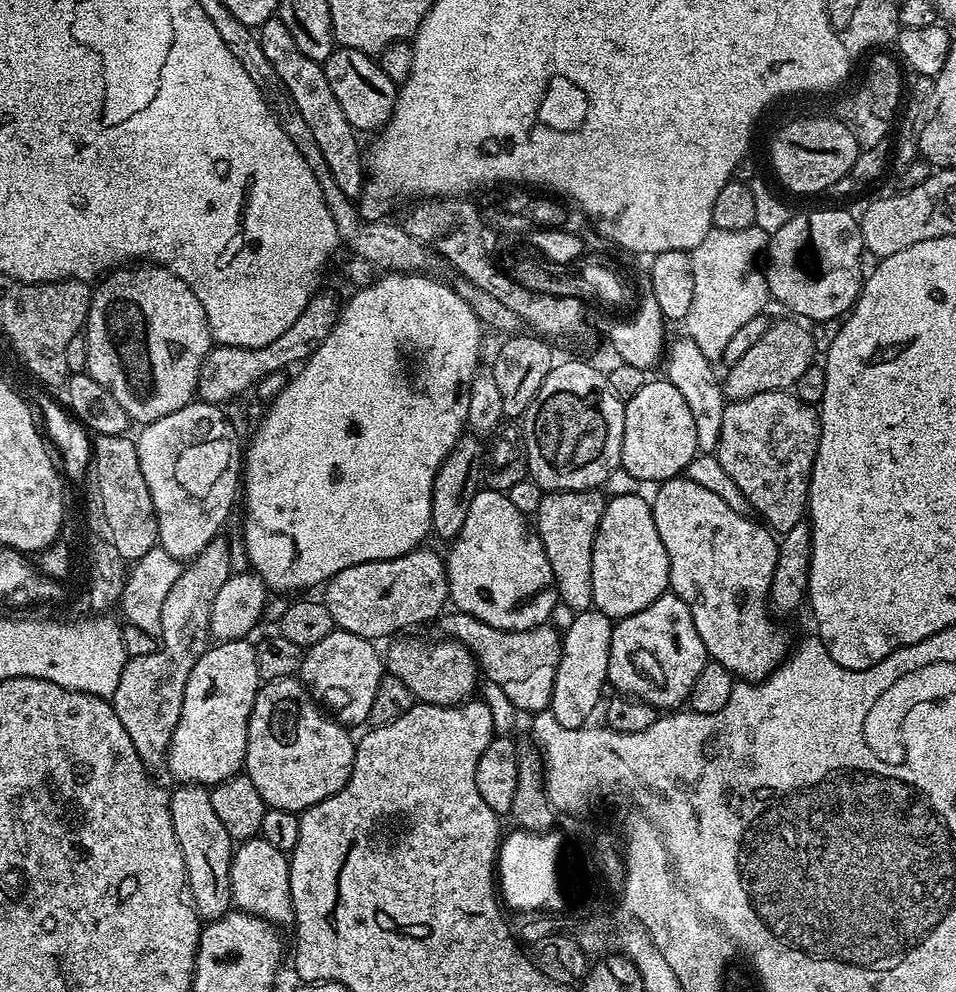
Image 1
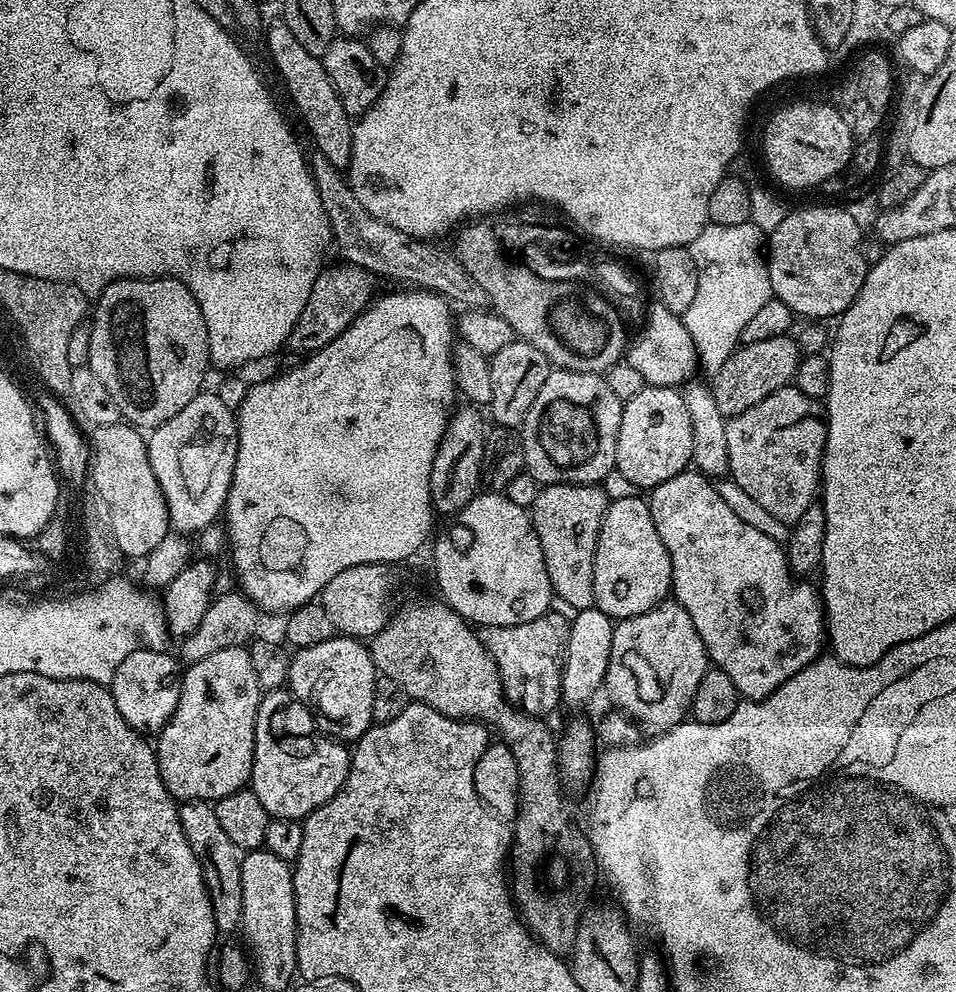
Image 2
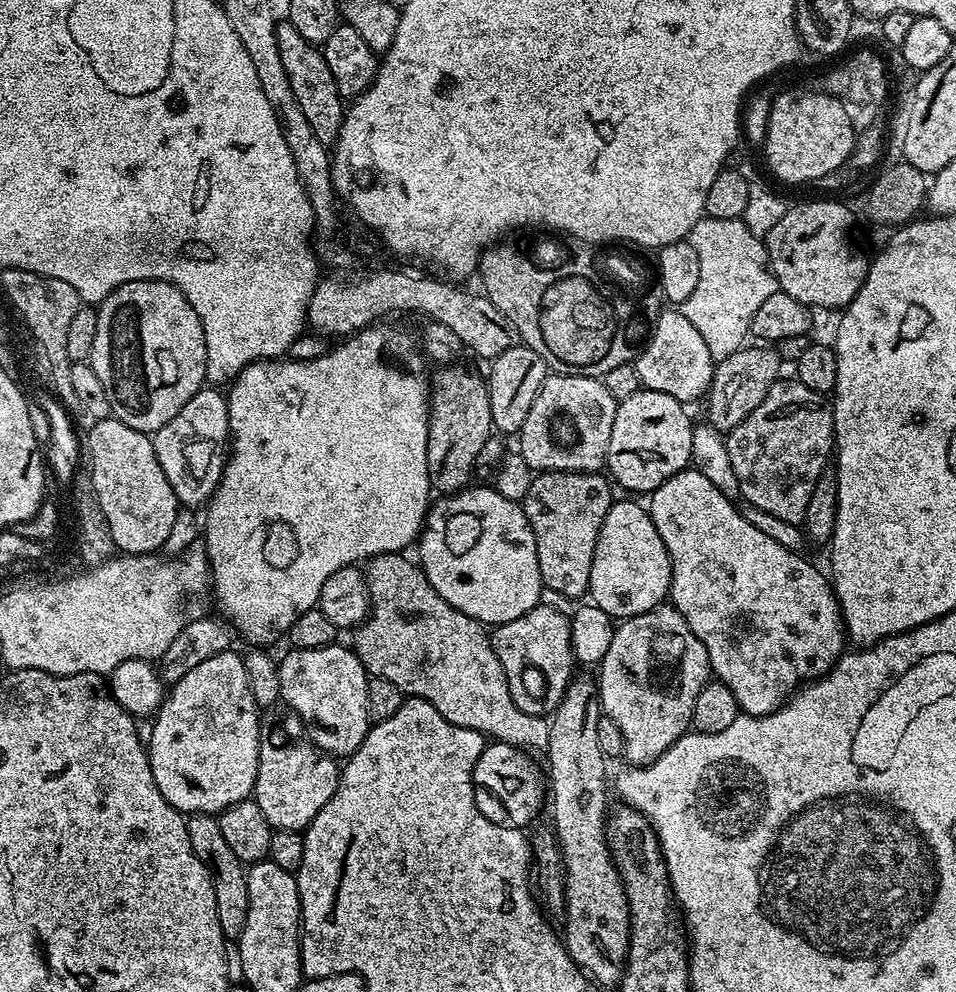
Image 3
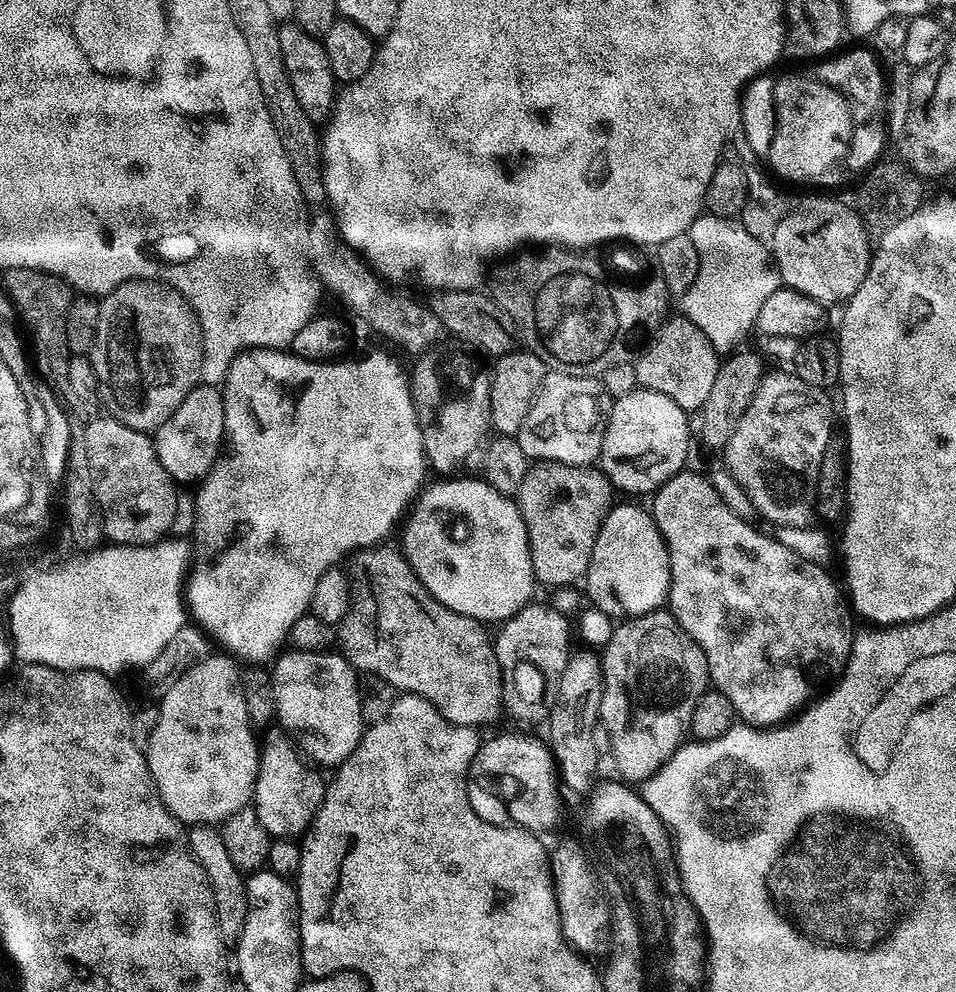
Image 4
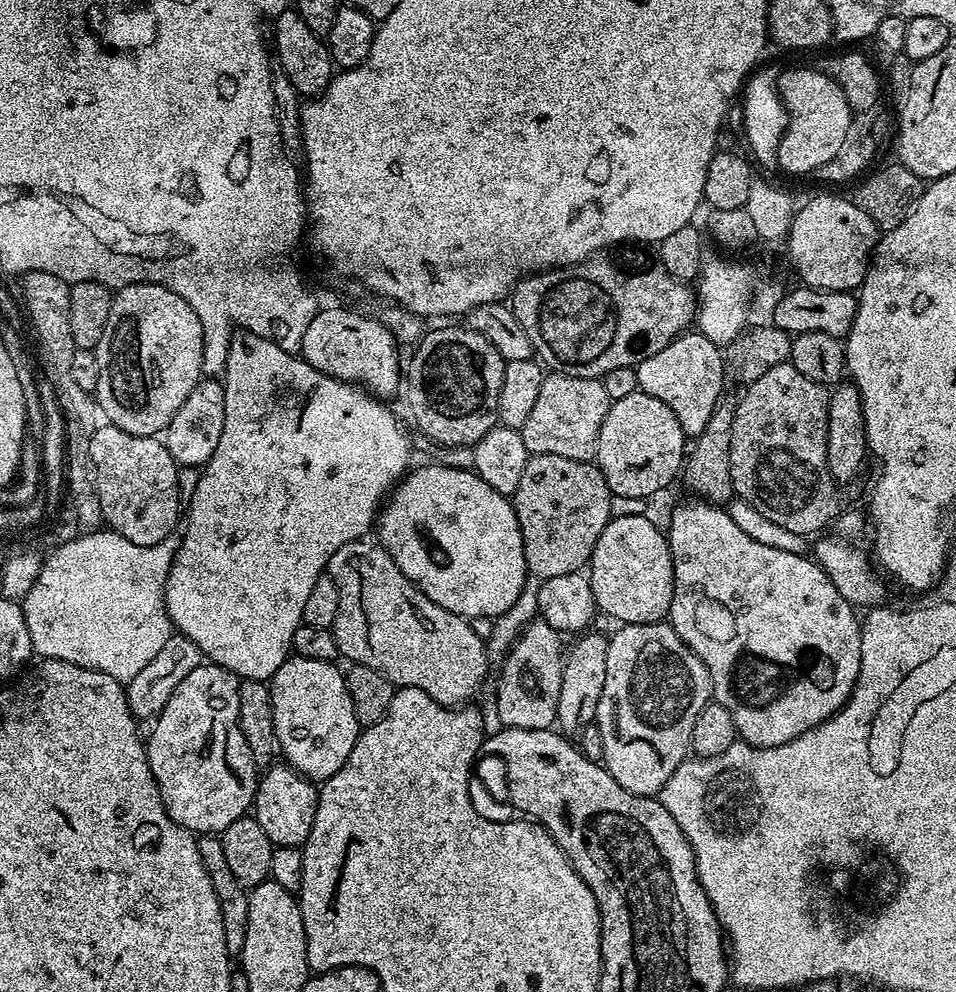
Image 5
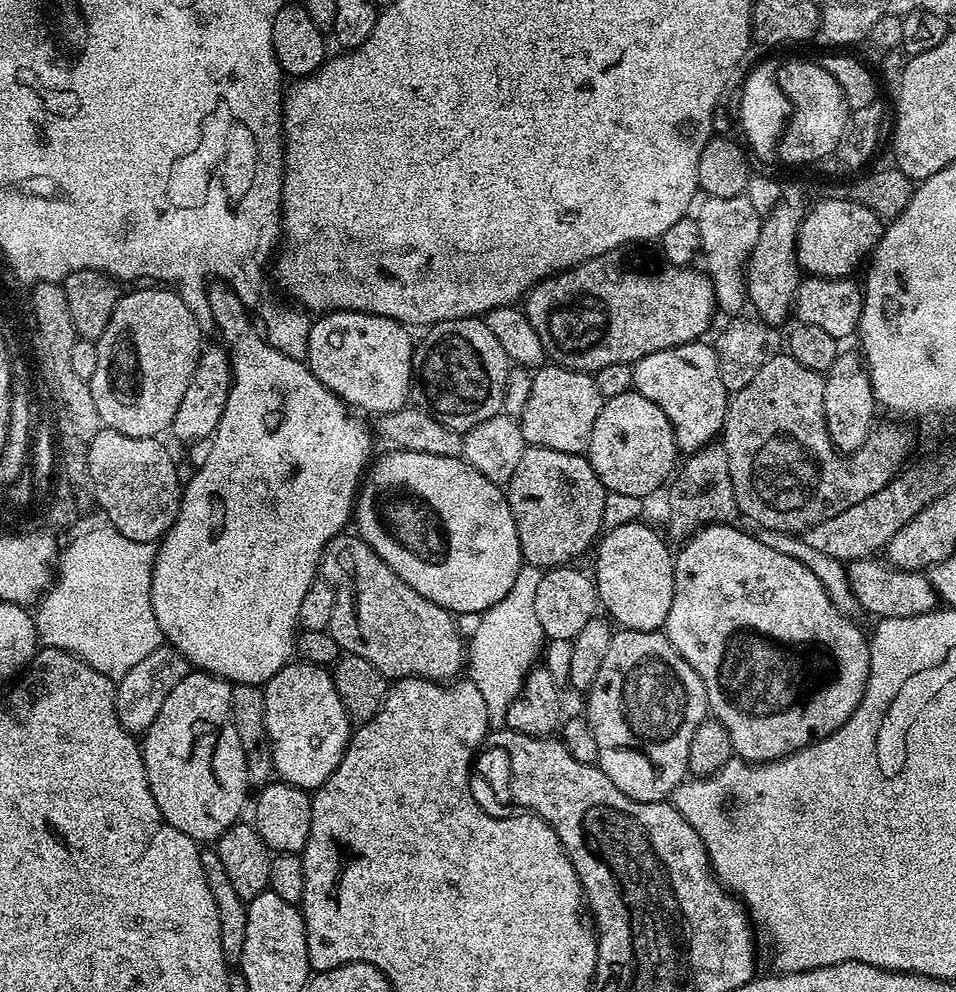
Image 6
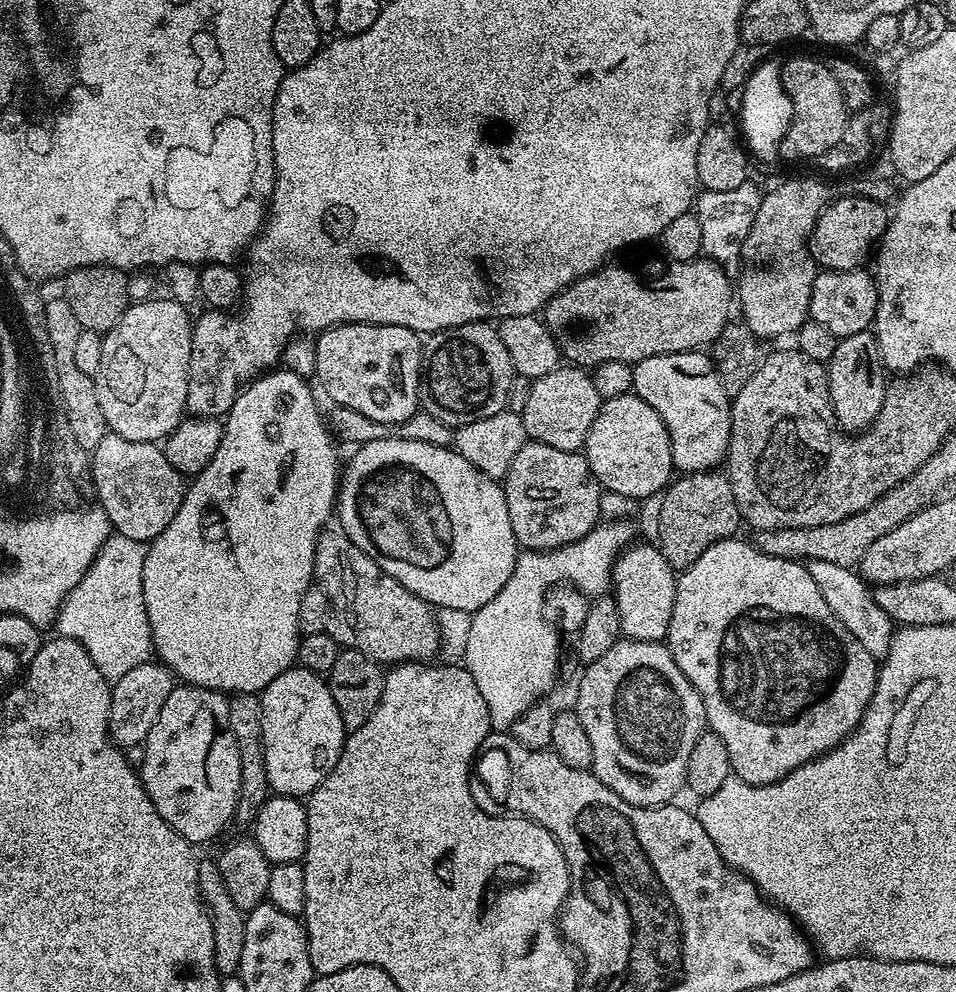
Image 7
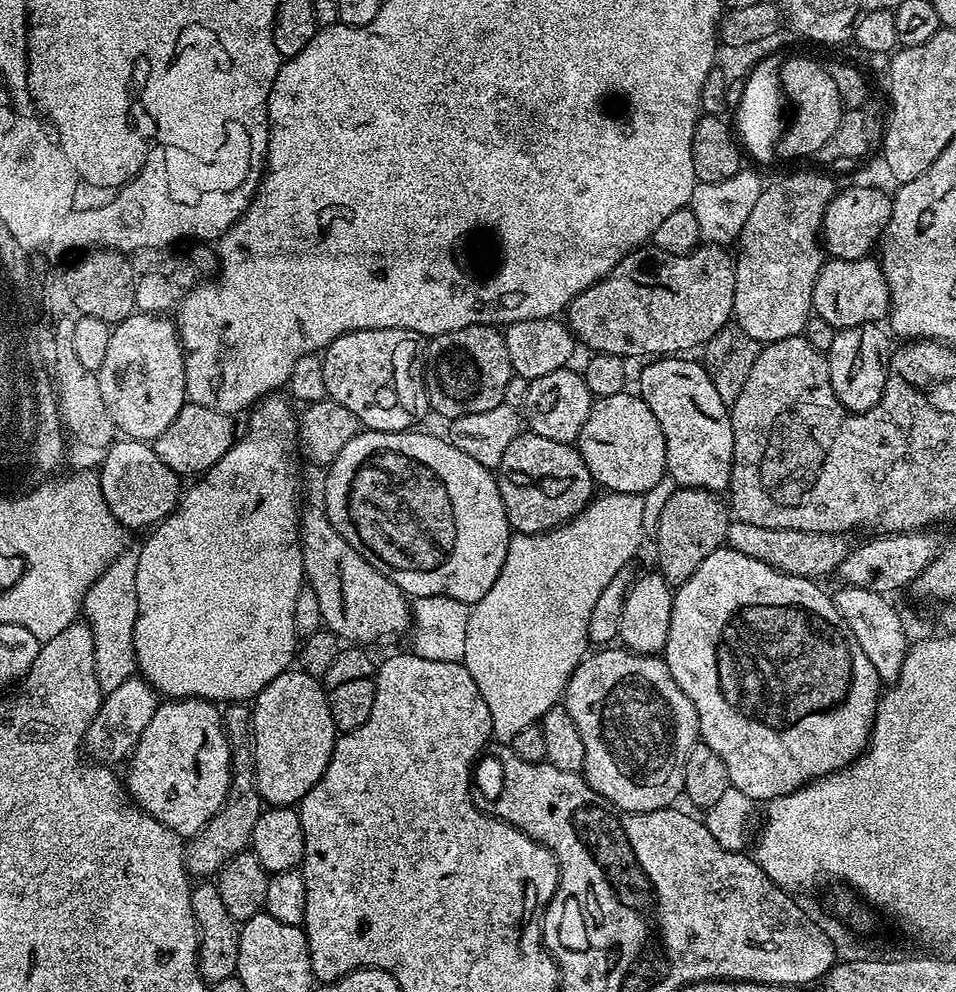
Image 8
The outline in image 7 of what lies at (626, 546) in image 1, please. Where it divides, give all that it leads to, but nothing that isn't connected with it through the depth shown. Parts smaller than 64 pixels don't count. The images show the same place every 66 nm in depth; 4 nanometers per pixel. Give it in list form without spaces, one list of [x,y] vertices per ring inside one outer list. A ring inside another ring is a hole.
[[[636,542],[621,552],[616,565],[612,567],[612,584],[620,630],[627,639],[654,642],[667,637],[670,618],[674,614],[677,579],[677,573],[666,562],[666,558],[662,558],[655,543]]]

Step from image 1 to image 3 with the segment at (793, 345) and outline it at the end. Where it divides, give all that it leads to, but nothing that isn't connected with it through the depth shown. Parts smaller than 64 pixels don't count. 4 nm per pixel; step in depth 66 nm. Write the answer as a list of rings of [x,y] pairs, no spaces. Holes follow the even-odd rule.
[[[760,346],[764,348],[740,348],[730,358],[719,361],[716,364],[716,373],[712,375],[712,384],[708,388],[706,405],[708,404],[707,423],[713,424],[719,432],[725,434],[733,432],[740,423],[746,419],[762,402],[770,390],[770,386],[781,379],[782,359],[777,349],[772,346]]]

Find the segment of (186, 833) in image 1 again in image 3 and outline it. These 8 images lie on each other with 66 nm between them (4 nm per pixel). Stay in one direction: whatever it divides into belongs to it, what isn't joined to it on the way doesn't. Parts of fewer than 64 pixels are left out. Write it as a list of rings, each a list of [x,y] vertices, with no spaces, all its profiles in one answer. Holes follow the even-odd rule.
[[[192,814],[187,817],[188,837],[194,854],[208,868],[208,873],[214,886],[214,898],[218,906],[218,922],[222,926],[222,934],[229,941],[239,941],[242,930],[246,926],[246,910],[250,906],[248,897],[248,878],[246,866],[230,850],[222,834],[222,826],[219,819],[212,814]]]

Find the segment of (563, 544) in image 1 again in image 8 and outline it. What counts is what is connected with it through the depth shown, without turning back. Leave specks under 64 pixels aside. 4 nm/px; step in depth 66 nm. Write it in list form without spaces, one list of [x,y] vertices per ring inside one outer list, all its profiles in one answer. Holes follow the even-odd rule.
[[[531,430],[521,431],[514,442],[506,446],[495,478],[509,529],[516,534],[559,528],[573,520],[594,496],[594,481],[579,451],[572,444],[550,442],[550,438],[542,438]]]

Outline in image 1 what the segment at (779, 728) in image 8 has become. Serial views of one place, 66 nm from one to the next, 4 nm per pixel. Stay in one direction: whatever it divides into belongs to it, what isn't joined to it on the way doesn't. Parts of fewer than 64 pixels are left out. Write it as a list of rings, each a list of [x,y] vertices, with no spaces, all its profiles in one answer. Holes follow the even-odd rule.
[[[681,474],[673,480],[665,480],[657,488],[660,489],[657,490],[656,497],[651,497],[650,503],[652,505],[652,513],[654,514],[654,526],[658,526],[658,538],[662,538],[662,546],[666,546],[668,583],[671,591],[675,592],[678,598],[682,598],[682,602],[686,602],[686,606],[690,606],[690,618],[694,618],[694,627],[698,630],[698,638],[702,638],[709,657],[715,663],[726,666],[726,670],[730,670],[733,677],[739,678],[741,681],[755,682],[757,680],[765,680],[774,669],[780,666],[780,663],[785,660],[790,652],[788,636],[782,629],[776,628],[775,622],[777,623],[777,621],[770,615],[768,606],[768,591],[770,590],[770,582],[774,578],[774,562],[776,561],[778,551],[777,537],[763,523],[730,510],[730,507],[726,506],[726,503],[722,502],[721,498],[718,498],[713,491],[706,490],[705,487],[688,479],[687,475]]]

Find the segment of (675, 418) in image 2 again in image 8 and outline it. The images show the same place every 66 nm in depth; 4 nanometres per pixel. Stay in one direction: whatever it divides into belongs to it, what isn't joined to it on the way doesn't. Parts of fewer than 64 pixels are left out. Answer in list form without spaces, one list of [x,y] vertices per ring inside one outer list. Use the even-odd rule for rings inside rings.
[[[630,392],[601,396],[593,403],[586,422],[582,422],[578,451],[601,489],[648,494],[660,479],[665,479],[666,442],[658,418],[650,414],[650,406]]]

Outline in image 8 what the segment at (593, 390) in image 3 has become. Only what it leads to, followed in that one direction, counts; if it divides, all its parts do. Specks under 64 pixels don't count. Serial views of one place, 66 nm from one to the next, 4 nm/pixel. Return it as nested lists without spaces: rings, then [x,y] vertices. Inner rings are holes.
[[[569,366],[550,370],[550,374],[542,374],[542,378],[534,378],[528,382],[522,409],[523,419],[534,434],[550,438],[550,442],[572,444],[579,441],[582,422],[586,422],[594,403],[594,397],[586,386],[583,375],[574,369],[575,367]]]

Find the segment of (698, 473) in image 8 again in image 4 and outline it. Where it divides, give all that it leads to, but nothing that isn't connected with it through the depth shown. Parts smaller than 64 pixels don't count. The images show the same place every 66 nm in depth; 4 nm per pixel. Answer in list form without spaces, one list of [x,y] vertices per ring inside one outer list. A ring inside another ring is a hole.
[[[672,318],[655,333],[654,339],[635,361],[635,366],[639,387],[666,394],[666,398],[674,398],[684,412],[696,414],[704,407],[706,398],[710,398],[721,363],[714,346],[710,346],[710,338],[706,338],[694,322]]]

